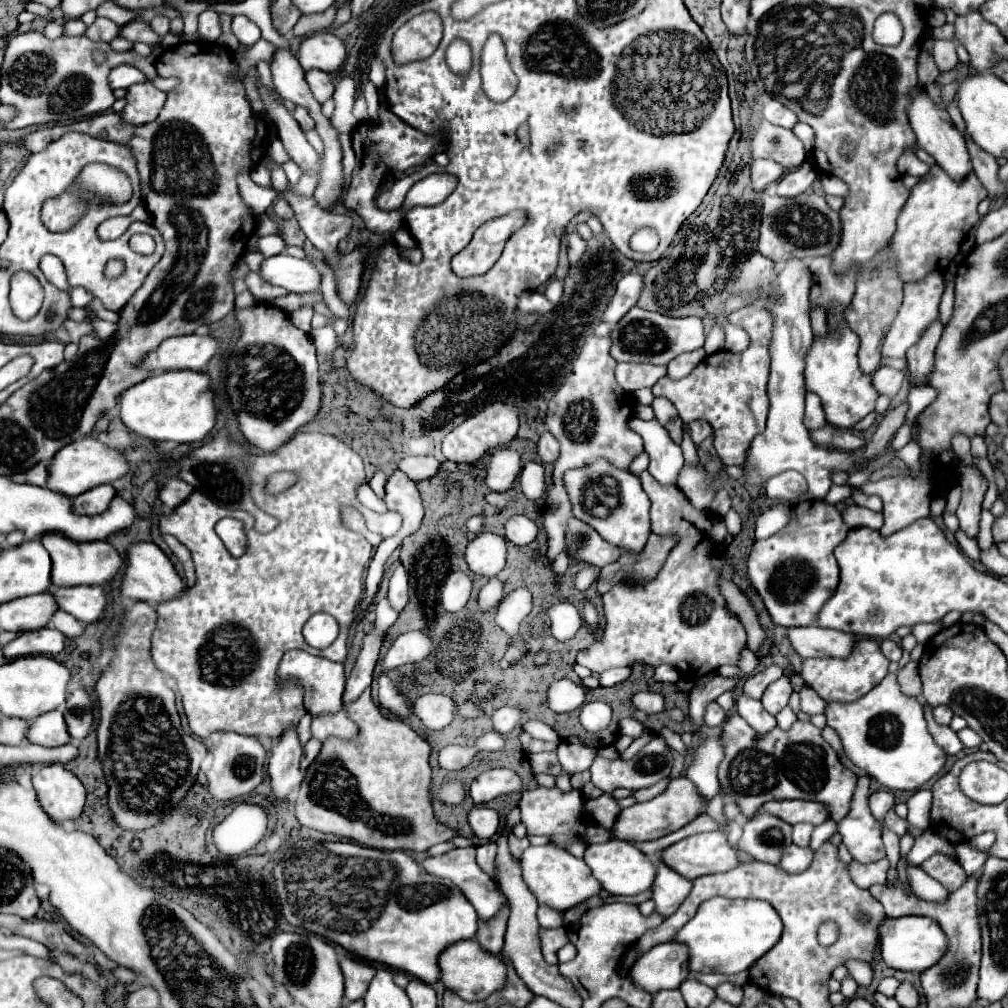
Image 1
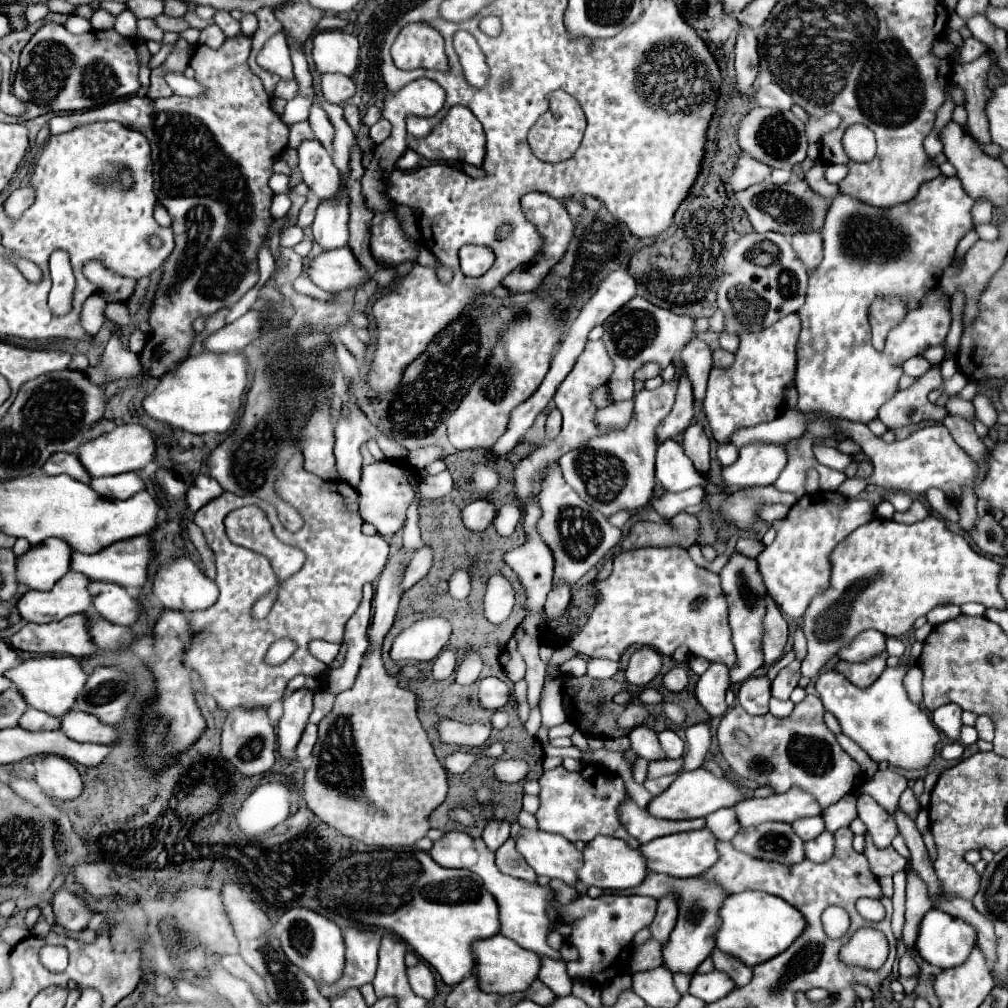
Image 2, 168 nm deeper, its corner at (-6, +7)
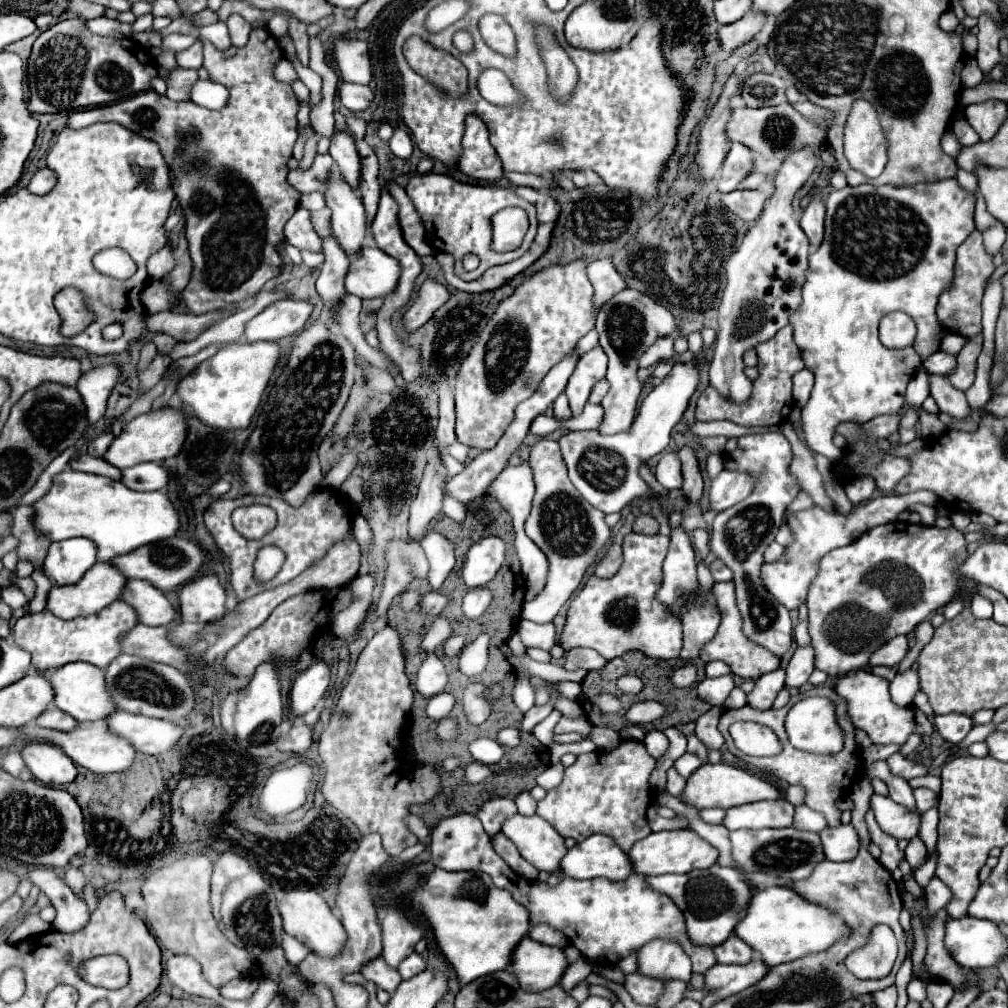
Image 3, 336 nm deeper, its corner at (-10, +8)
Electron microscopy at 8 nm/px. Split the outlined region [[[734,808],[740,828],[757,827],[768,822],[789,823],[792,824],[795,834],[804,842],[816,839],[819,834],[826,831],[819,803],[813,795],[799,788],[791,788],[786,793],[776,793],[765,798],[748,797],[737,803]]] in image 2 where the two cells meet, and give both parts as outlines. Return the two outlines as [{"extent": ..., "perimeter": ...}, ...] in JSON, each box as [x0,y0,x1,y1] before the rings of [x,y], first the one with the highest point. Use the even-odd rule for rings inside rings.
[{"extent":[734,788,822,828],"perimeter":[[[799,788],[765,798],[748,797],[734,808],[740,828],[757,827],[768,822],[792,824],[796,819],[822,814],[813,795]]]},{"extent":[792,814,826,842],"perimeter":[[[822,814],[796,819],[796,821],[792,823],[792,827],[795,834],[804,842],[810,841],[810,839],[816,839],[819,834],[826,831]]]}]

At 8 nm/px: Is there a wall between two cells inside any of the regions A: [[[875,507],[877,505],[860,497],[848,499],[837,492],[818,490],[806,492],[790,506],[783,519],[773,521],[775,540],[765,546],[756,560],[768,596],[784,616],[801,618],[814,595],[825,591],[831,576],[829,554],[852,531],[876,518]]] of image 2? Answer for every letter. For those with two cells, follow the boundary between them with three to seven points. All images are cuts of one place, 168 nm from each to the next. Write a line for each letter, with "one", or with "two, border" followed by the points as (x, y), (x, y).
A: one

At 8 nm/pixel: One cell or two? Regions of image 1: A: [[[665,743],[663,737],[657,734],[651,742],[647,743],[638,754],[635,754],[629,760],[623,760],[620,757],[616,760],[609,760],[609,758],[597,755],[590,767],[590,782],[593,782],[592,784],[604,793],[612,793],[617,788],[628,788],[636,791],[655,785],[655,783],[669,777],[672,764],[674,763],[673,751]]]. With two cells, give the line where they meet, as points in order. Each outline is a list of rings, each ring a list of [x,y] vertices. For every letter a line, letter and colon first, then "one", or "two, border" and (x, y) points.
A: one

